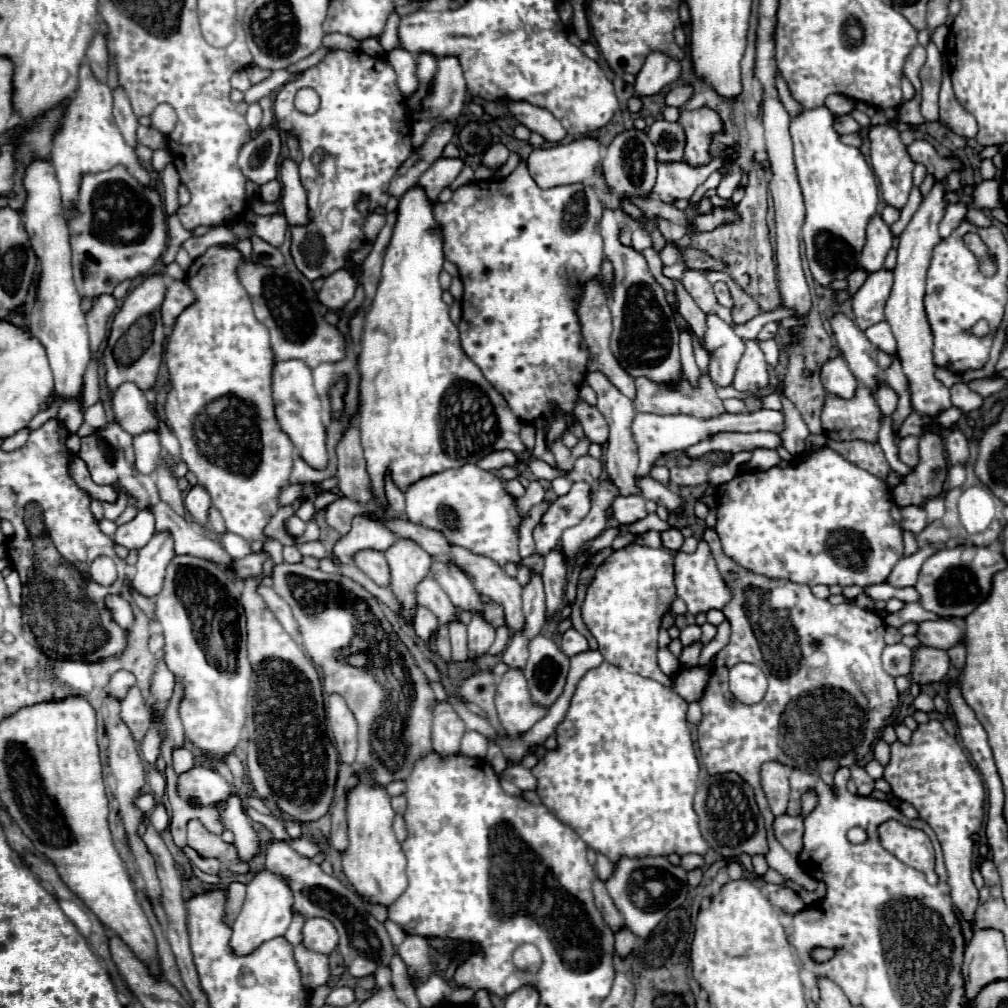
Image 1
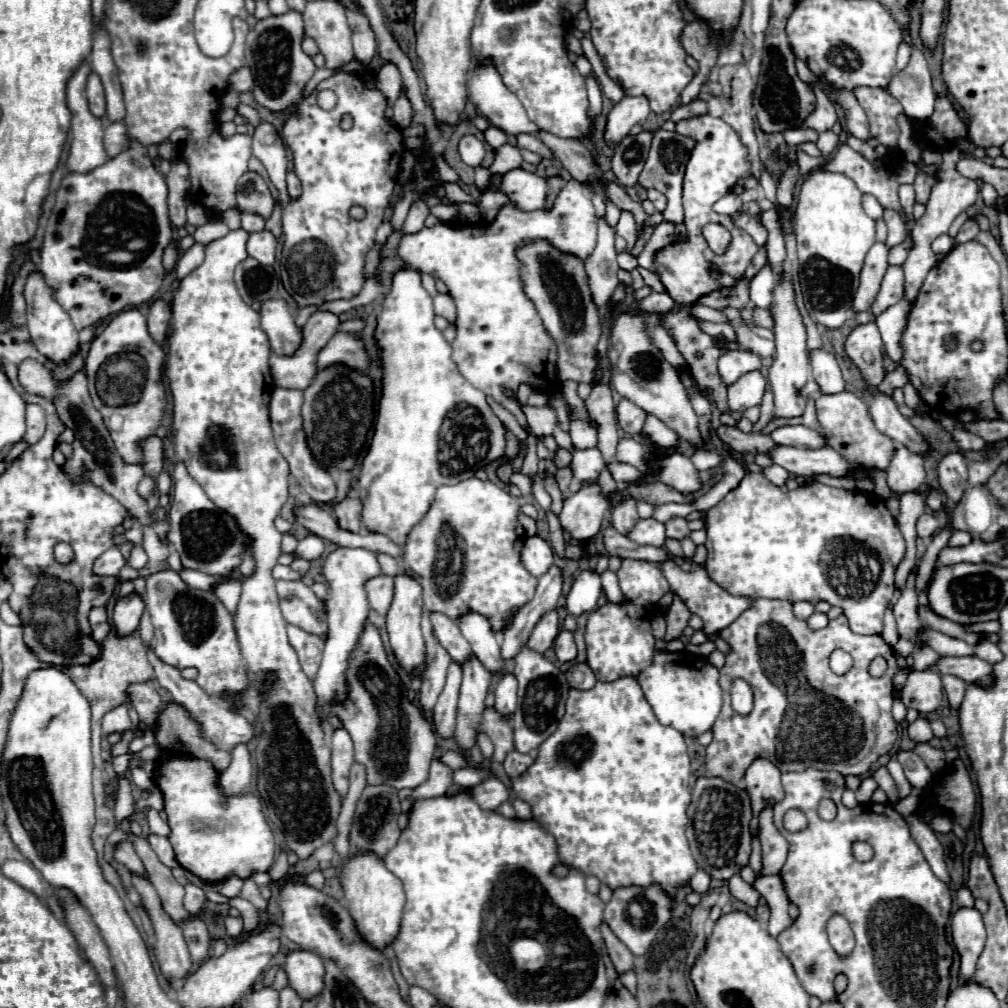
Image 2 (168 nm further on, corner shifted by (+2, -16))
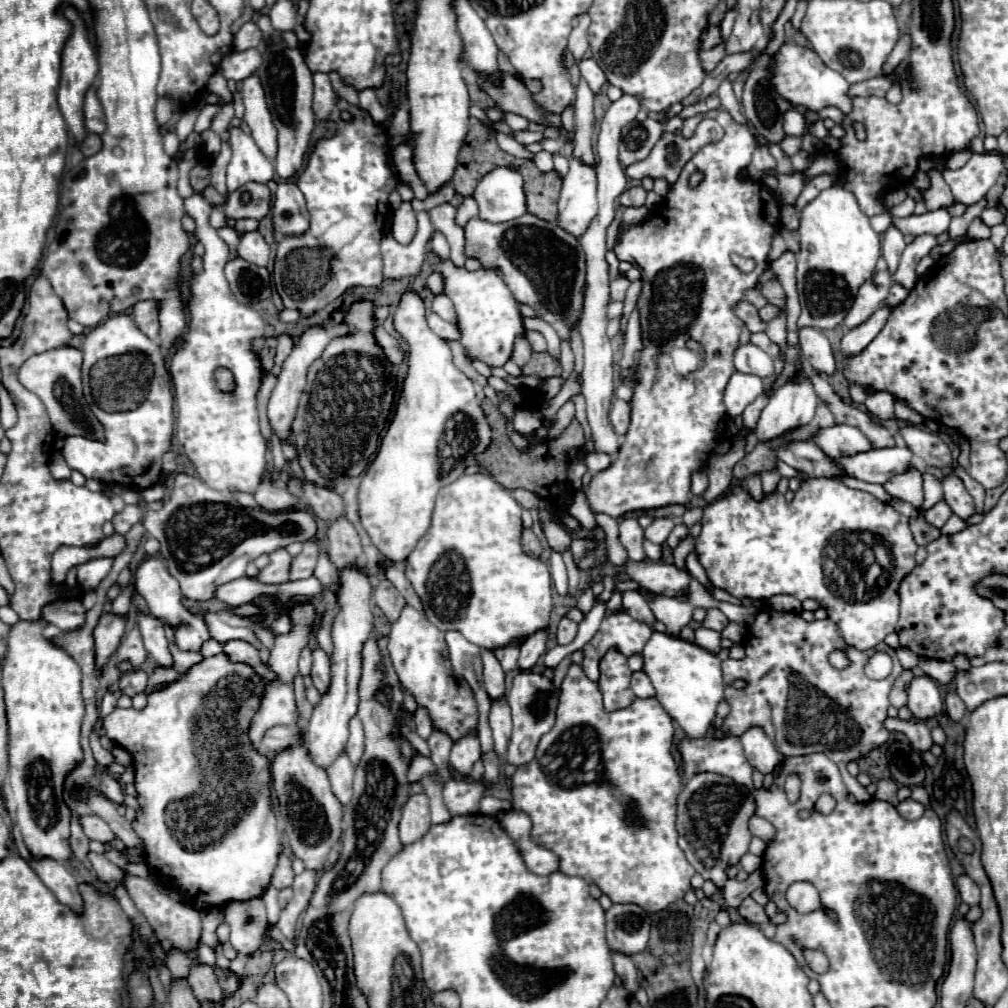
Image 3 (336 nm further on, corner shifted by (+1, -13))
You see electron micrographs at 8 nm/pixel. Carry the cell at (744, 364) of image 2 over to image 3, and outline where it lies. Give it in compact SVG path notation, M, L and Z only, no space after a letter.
M751 343L737 347L733 355L733 365L739 373L753 373L759 377L773 375L773 359Z

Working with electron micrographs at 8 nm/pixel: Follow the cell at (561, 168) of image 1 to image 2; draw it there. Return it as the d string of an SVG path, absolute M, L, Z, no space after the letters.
M514 168L502 176L500 192L506 194L508 200L520 210L540 210L544 208L548 182L536 172Z

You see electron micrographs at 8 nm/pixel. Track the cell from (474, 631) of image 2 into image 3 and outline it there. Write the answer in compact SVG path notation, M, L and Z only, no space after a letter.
M481 649L483 659L483 685L491 699L505 695L505 671L501 669L501 663L497 661L495 653L491 649Z

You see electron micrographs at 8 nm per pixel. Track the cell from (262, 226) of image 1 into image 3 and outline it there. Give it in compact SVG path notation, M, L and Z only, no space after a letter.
M251 231L251 233L243 233L241 235L241 243L239 243L239 255L255 265L265 267L269 261L269 245L263 239L263 235L259 231Z

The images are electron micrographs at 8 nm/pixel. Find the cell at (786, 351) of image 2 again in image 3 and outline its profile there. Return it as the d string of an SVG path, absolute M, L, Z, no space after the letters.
M801 373L799 381L789 381L781 385L765 405L755 435L759 441L769 441L793 427L807 425L817 407L817 395L809 375Z

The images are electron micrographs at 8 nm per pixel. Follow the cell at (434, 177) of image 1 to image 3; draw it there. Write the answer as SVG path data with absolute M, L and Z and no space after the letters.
M401 203L401 207L395 211L391 233L399 243L413 241L413 237L417 233L417 217L415 217L411 203Z

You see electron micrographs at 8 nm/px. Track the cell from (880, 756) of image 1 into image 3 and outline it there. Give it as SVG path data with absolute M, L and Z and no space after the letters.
M879 779L877 781L877 793L873 799L883 799L893 805L899 805L897 801L897 783L893 779Z

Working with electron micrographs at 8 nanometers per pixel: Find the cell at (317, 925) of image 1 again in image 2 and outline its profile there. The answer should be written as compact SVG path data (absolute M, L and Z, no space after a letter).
M290 952L284 962L284 972L288 976L288 986L302 1000L312 1000L324 988L324 964L314 952Z

